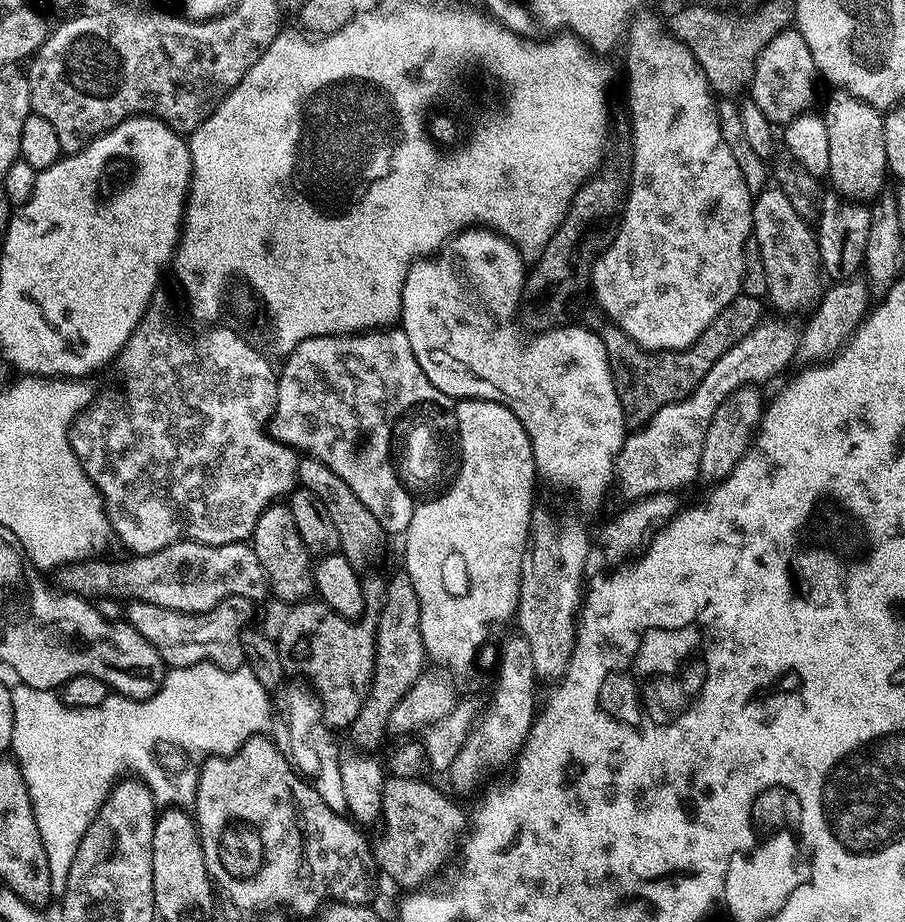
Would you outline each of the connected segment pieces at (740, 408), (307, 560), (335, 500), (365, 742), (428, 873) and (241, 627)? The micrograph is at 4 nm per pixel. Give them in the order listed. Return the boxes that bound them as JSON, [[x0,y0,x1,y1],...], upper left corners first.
[[699,386,766,486],[251,503,314,605],[296,455,386,570],[350,570,426,750],[374,775,470,890],[126,596,256,670]]

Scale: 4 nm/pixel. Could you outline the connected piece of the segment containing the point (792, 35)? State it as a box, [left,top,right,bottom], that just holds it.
[750,26,818,126]

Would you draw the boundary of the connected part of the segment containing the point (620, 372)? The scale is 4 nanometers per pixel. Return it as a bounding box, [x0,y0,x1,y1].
[602,294,766,426]

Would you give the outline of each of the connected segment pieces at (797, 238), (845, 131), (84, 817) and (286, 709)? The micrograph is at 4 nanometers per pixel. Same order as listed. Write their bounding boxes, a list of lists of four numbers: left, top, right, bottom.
[[752,186,826,316],[822,92,889,202],[10,683,206,894],[270,682,348,814]]

